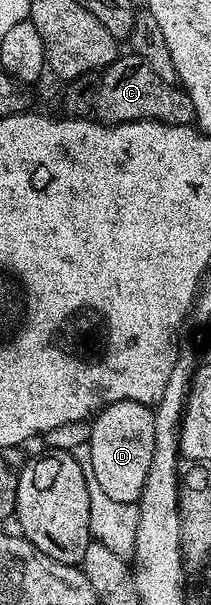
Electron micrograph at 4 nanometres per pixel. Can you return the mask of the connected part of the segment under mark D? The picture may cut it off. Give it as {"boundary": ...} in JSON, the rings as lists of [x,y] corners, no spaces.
{"boundary":[[[130,400],[111,402],[91,419],[90,425],[92,425],[92,431],[86,439],[88,459],[92,465],[90,477],[98,480],[98,488],[102,488],[102,492],[106,492],[106,496],[110,496],[112,500],[139,503],[146,484],[146,476],[150,472],[150,460],[154,460],[156,451],[153,407]]]}

